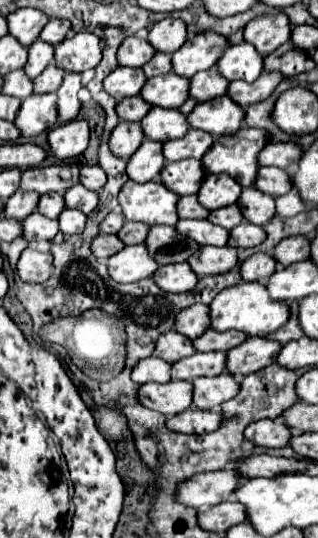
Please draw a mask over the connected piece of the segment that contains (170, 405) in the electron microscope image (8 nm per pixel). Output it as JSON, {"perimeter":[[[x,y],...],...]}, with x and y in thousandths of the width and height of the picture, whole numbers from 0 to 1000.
{"perimeter":[[[528,708],[528,712],[453,712],[434,723],[440,753],[497,764],[522,775],[572,768],[597,757],[597,712]]]}

